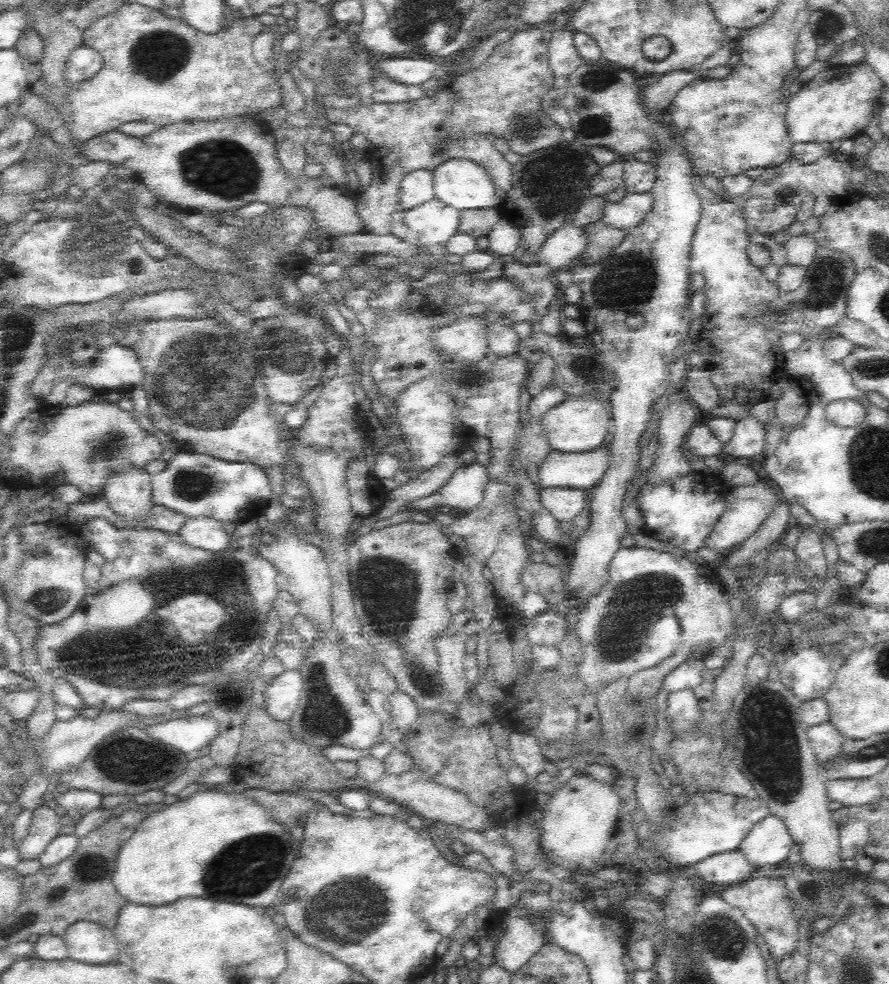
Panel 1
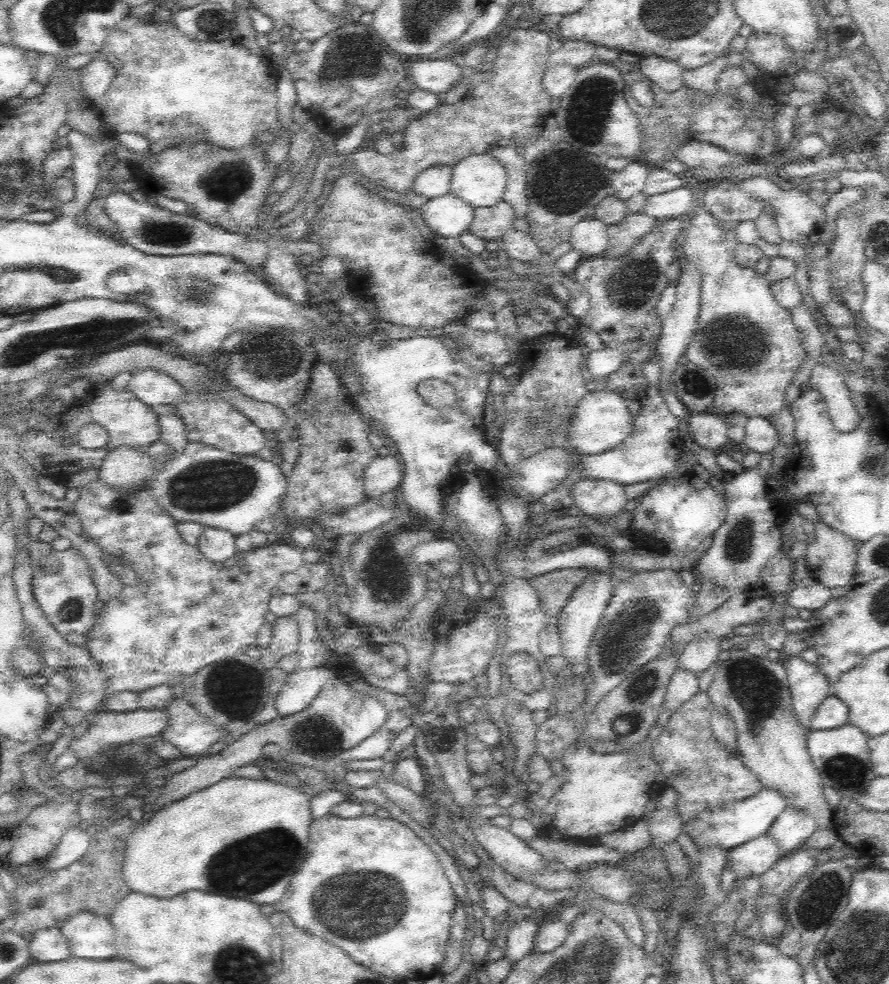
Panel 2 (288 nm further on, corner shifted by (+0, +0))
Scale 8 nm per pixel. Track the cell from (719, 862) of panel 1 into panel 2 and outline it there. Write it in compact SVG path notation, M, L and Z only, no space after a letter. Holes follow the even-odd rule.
M760 836L752 842L744 842L744 846L736 846L728 850L726 866L734 870L736 878L752 878L766 874L778 860L782 858L782 852L774 838Z

